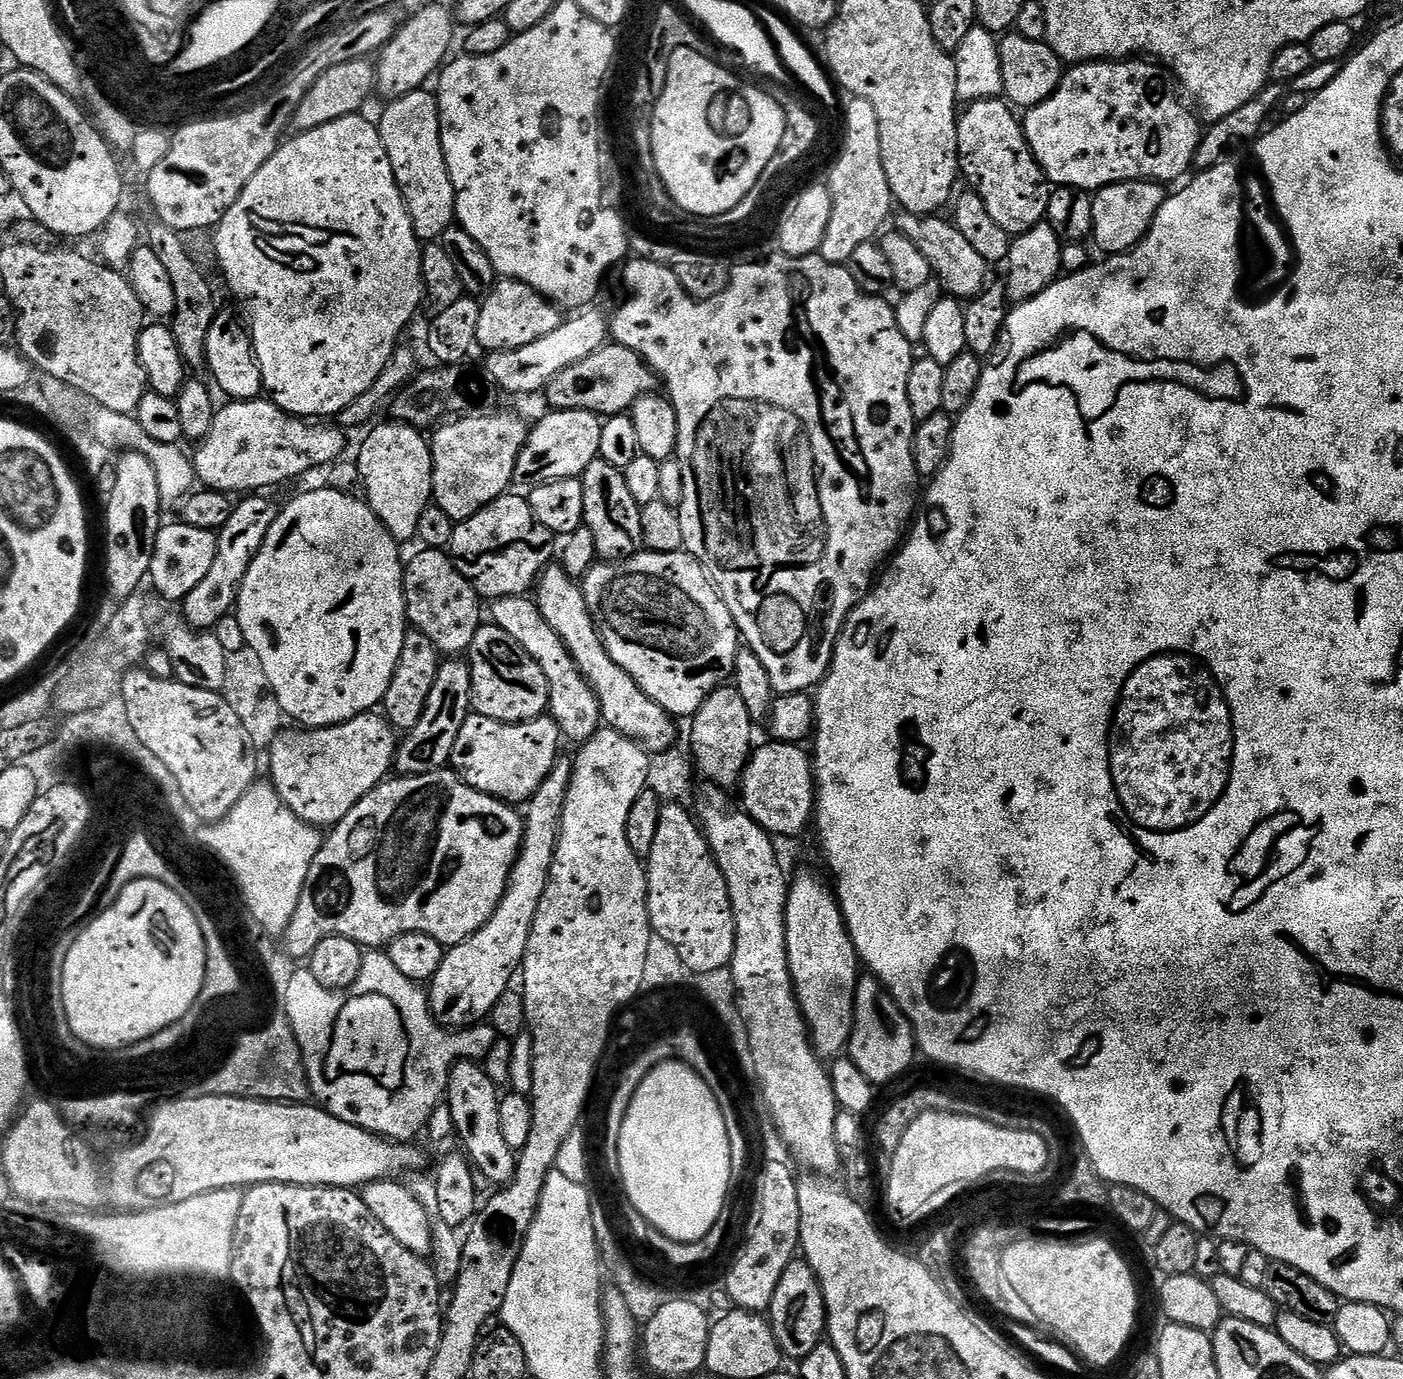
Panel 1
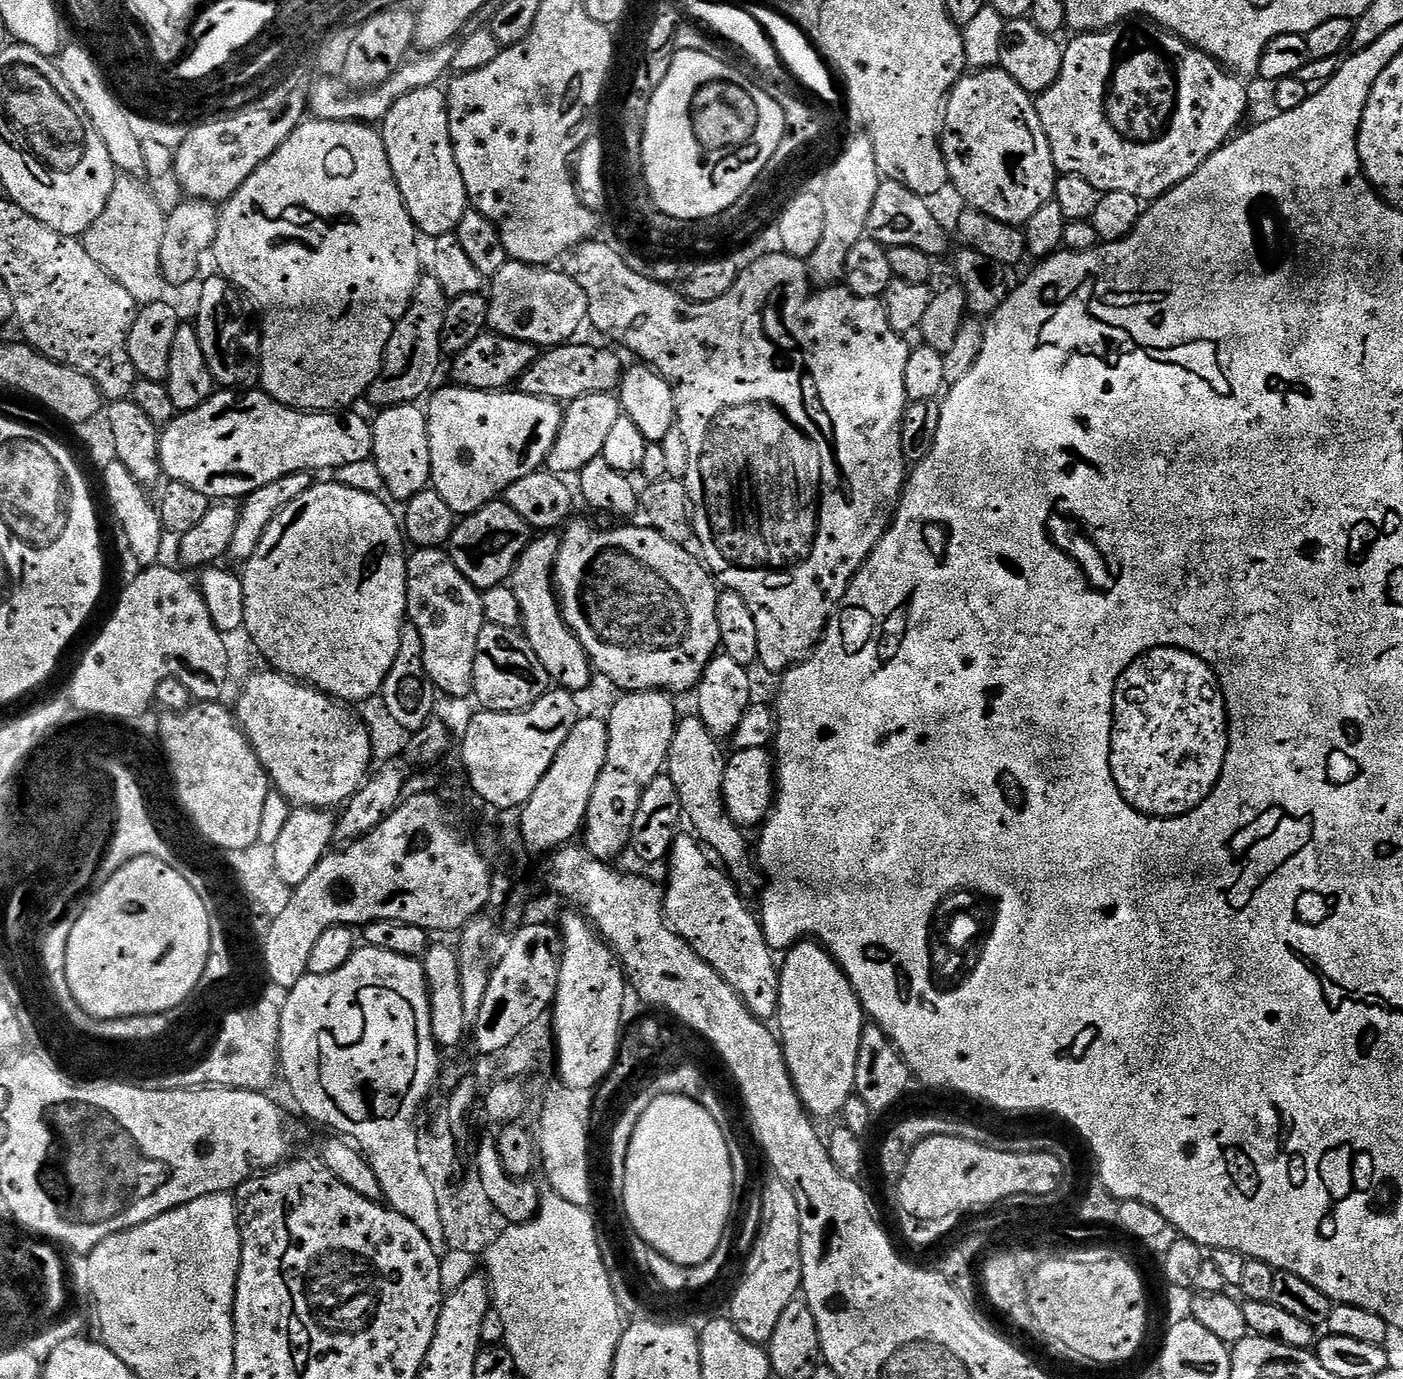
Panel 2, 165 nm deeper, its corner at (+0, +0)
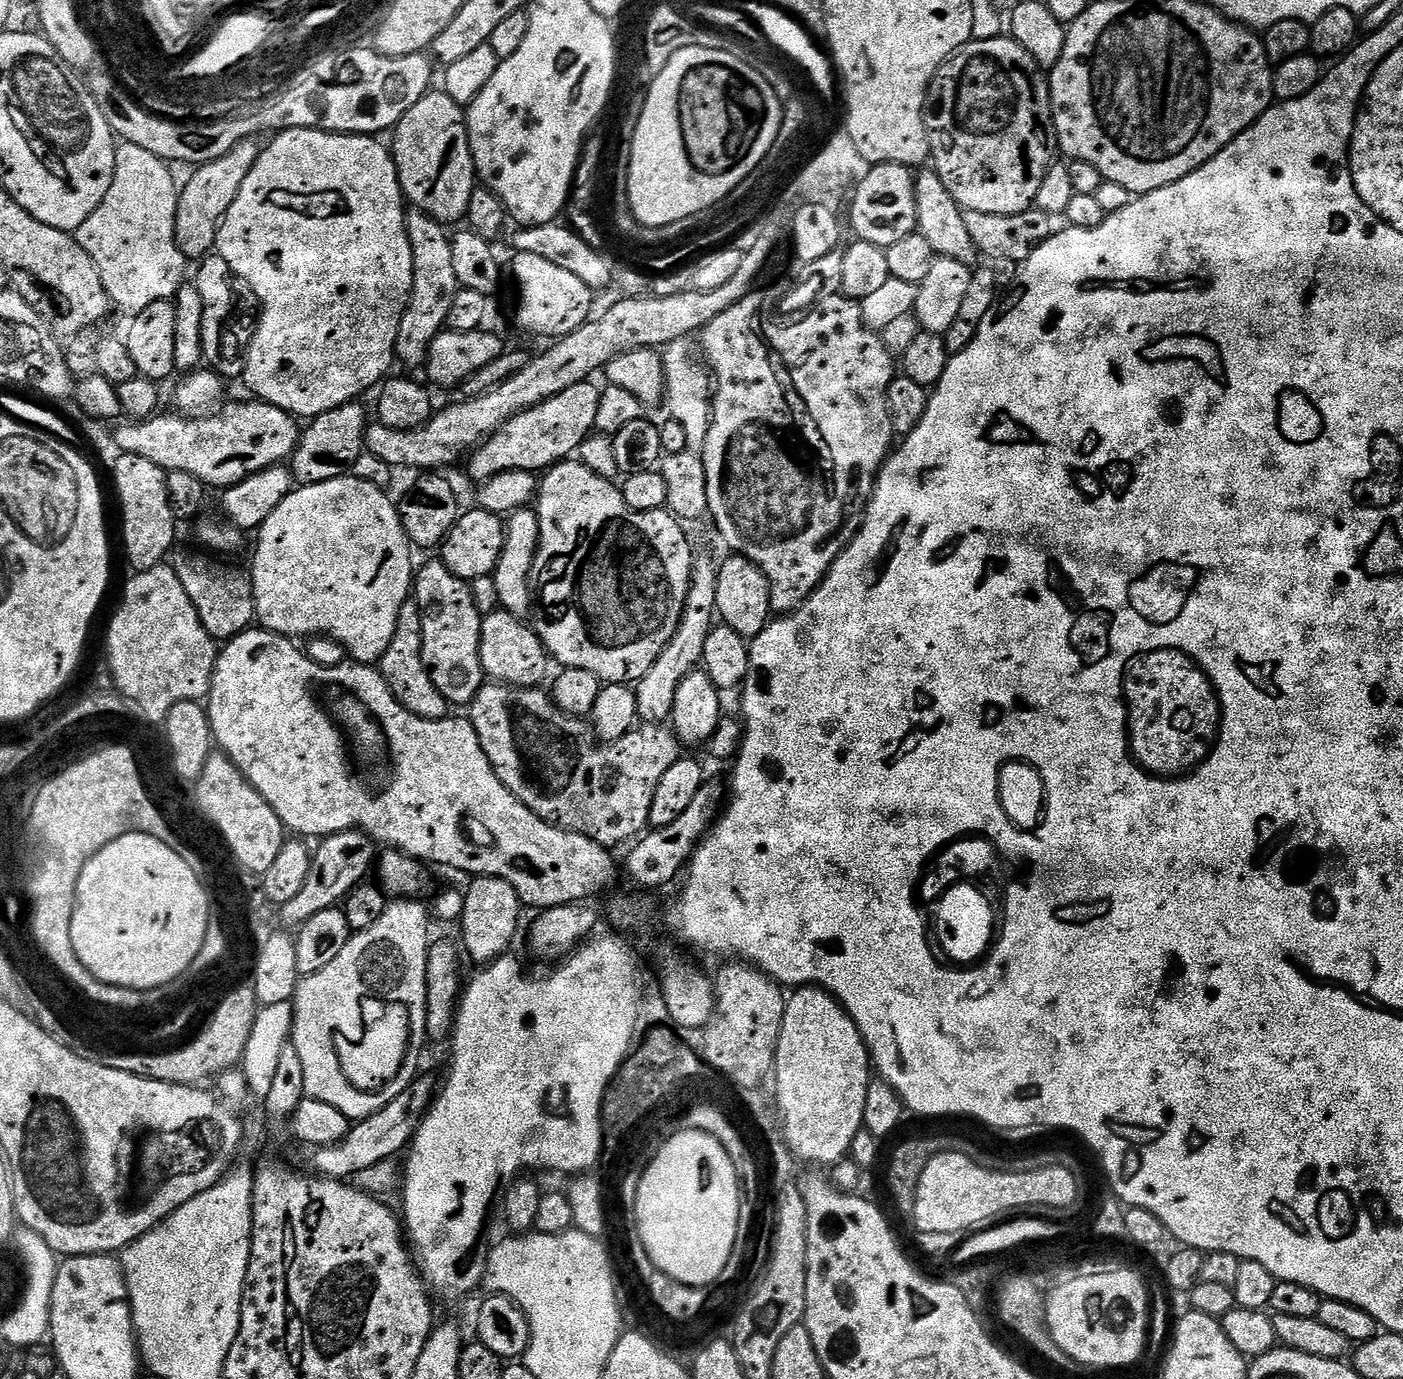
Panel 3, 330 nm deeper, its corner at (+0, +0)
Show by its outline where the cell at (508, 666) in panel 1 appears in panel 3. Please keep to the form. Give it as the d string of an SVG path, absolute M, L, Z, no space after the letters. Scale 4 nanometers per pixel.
M503 610L487 613L480 621L480 661L484 667L485 677L497 684L513 684L516 688L539 688L548 676L550 657L545 641L536 637L532 628L524 625L525 621L519 616Z

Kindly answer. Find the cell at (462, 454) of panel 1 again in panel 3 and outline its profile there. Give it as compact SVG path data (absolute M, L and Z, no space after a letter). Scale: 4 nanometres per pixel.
M585 382L570 386L570 390L562 390L562 394L511 416L494 435L467 457L469 474L476 482L483 482L506 470L539 473L553 464L559 464L561 460L569 459L579 449L580 443L593 435L600 393L599 387L595 388L592 382Z

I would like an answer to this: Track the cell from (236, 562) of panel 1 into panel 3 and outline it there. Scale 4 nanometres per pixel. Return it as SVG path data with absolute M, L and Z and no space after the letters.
M360 402L344 404L326 414L315 417L309 428L303 429L290 460L290 471L297 485L330 482L339 476L349 475L360 455L366 452L366 437L370 417Z

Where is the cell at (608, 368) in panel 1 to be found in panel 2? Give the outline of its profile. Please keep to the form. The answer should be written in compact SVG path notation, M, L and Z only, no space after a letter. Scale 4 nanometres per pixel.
M569 342L541 351L536 361L521 374L519 391L557 402L571 402L586 394L615 393L624 378L626 364L612 348L595 348L592 344Z

